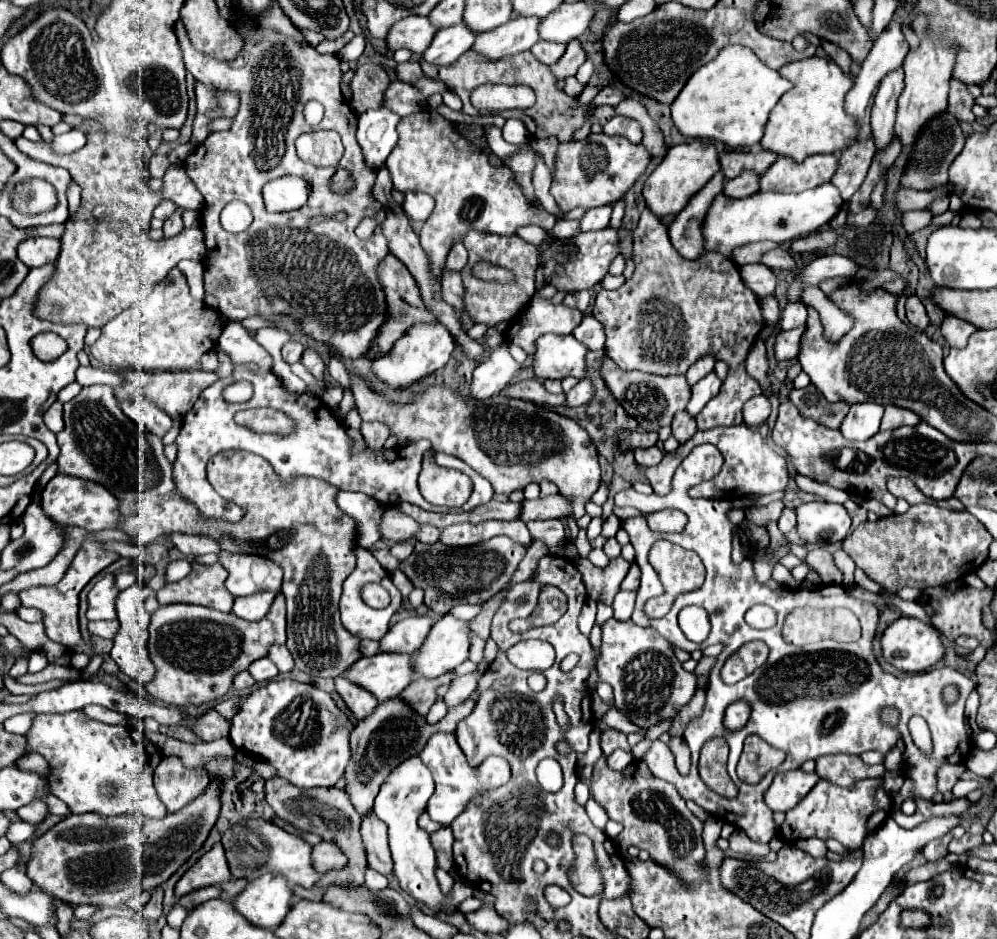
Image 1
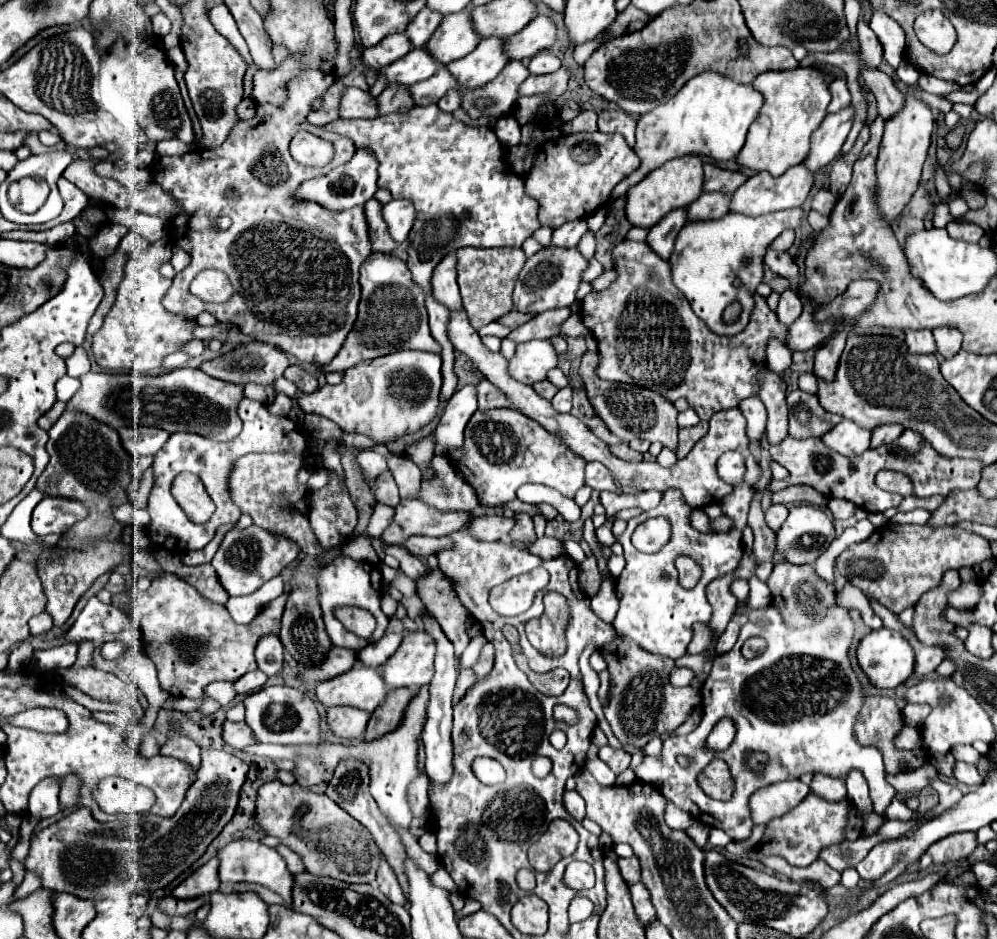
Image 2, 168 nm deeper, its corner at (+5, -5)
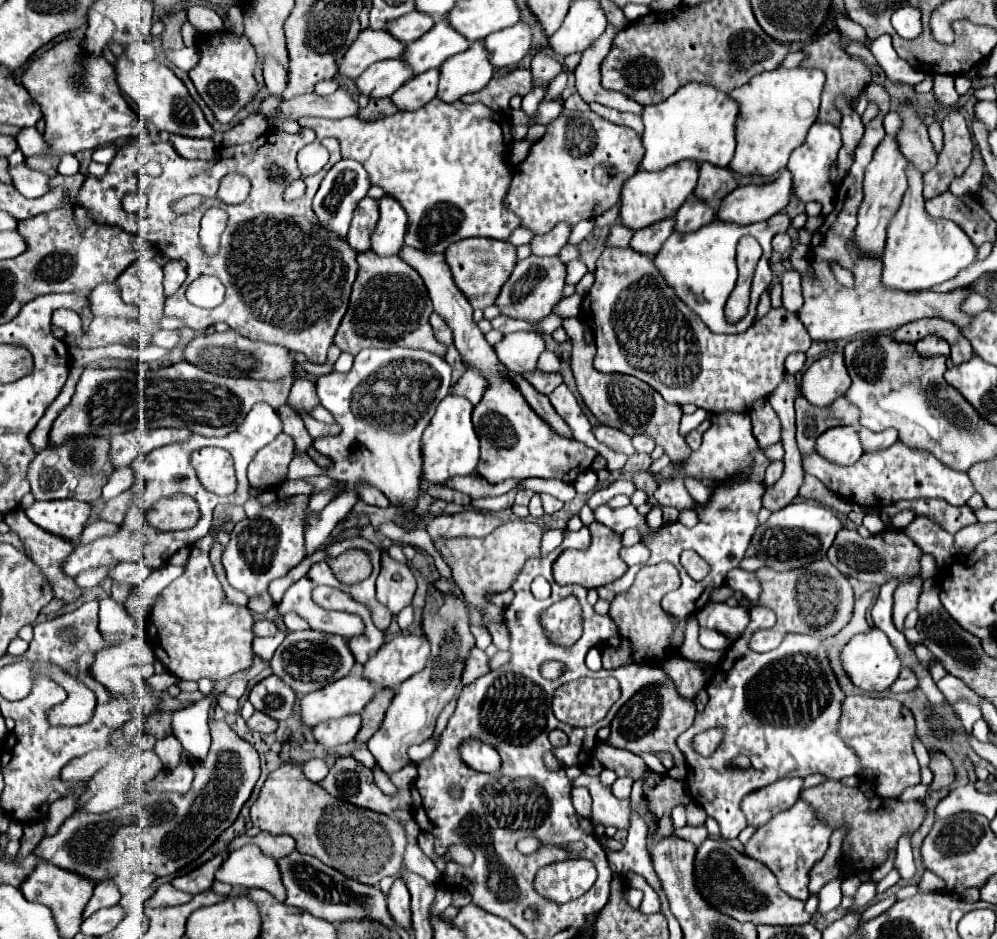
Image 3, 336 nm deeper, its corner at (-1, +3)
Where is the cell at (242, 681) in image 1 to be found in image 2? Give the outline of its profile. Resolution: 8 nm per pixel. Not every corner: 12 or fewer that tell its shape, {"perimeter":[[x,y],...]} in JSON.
{"perimeter":[[213,683],[207,695],[221,705],[235,699],[233,683]]}

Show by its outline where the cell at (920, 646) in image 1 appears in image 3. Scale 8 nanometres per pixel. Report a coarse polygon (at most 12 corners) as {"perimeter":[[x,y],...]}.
{"perimeter":[[877,627],[843,647],[841,665],[863,691],[889,689],[901,671]]}

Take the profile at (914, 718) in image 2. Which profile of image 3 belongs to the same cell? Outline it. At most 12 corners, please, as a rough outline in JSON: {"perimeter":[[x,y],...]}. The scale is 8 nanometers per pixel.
{"perimeter":[[947,674],[937,682],[951,706],[960,699],[973,705],[981,697],[961,679]]}

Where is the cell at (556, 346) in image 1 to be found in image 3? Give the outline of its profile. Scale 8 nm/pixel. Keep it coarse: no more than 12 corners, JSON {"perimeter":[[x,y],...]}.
{"perimeter":[[535,331],[503,335],[493,345],[513,373],[535,369],[545,341]]}

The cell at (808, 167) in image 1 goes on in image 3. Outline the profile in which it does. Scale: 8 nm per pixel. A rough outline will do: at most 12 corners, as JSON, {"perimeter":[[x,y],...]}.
{"perimeter":[[791,177],[737,187],[715,217],[751,225],[779,213]]}

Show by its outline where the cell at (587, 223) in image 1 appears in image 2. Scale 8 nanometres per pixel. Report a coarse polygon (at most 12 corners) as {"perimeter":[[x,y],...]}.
{"perimeter":[[587,219],[569,221],[553,231],[551,245],[575,247],[587,231]]}

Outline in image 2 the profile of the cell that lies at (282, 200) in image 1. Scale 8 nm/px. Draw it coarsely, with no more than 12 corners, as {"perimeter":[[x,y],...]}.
{"perimeter":[[369,147],[325,177],[301,183],[297,197],[341,211],[377,191],[379,161]]}

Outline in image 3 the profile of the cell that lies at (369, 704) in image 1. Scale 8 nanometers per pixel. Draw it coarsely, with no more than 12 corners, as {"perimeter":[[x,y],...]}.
{"perimeter":[[361,715],[317,725],[319,745],[335,749],[351,743],[361,729]]}

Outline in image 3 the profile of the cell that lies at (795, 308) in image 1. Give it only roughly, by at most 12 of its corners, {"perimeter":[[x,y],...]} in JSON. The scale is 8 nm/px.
{"perimeter":[[797,271],[781,275],[783,307],[787,311],[803,305],[801,277]]}

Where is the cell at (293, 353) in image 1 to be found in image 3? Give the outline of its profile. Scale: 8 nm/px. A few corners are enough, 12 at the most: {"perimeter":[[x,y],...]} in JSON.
{"perimeter":[[231,329],[193,339],[183,359],[225,377],[293,377],[289,349]]}

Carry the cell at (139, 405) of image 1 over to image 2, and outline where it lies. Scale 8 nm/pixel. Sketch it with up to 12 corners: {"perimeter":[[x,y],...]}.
{"perimeter":[[157,427],[121,429],[133,457],[155,455],[169,433]]}

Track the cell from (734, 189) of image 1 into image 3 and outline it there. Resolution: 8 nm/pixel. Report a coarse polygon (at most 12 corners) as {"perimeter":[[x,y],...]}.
{"perimeter":[[691,195],[675,213],[675,231],[691,233],[715,219]]}

